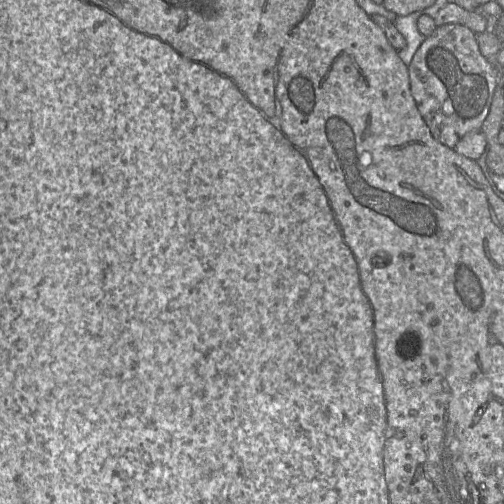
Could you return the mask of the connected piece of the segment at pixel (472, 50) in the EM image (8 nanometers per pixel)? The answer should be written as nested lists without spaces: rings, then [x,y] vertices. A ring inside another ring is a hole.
[[[460,24],[438,26],[430,36],[424,39],[408,65],[410,91],[421,116],[432,136],[452,149],[465,134],[481,130],[497,86],[497,70],[481,54],[476,35]]]

